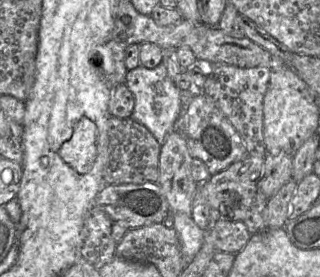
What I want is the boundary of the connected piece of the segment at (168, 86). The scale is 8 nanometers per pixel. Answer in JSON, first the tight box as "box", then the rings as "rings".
{"box":[125,62,183,145],"rings":[[[161,62],[154,69],[140,65],[133,70],[128,70],[125,84],[132,92],[135,100],[131,118],[145,126],[157,142],[162,145],[181,113],[181,94],[183,91],[179,90],[168,76],[164,62]]]}

